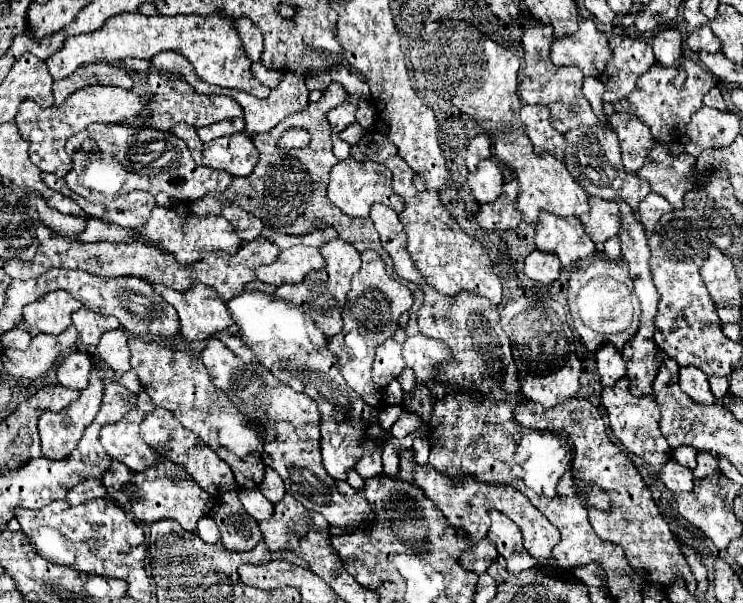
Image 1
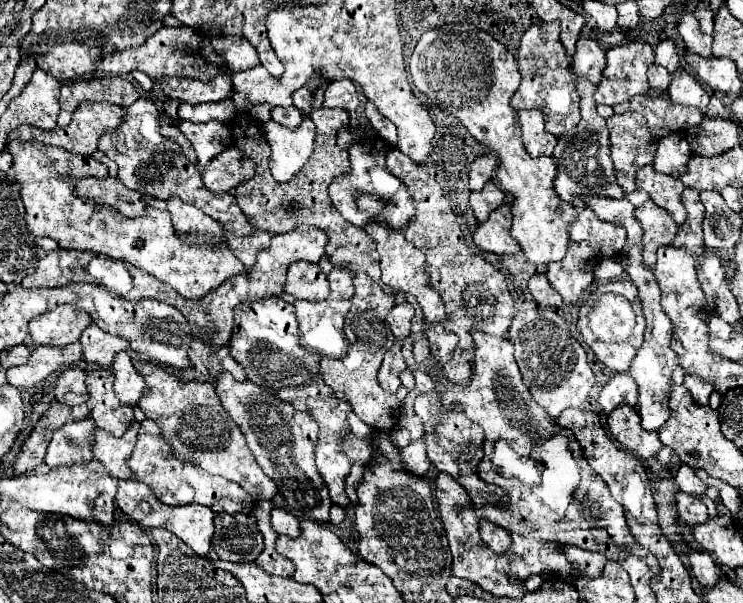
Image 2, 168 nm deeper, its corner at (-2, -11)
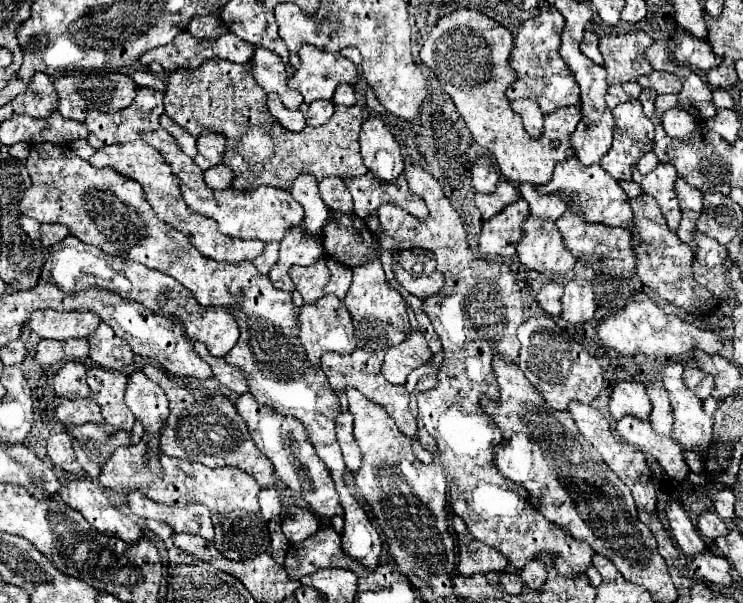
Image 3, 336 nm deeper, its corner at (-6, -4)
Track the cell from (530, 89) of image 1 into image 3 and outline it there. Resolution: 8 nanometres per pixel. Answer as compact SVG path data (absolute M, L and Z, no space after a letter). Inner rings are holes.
M550 6L550 10L540 12L538 16L532 16L518 28L518 36L514 38L514 48L510 54L510 66L516 72L516 82L508 86L506 96L510 100L518 98L530 98L538 102L544 114L560 108L560 106L572 106L580 102L580 88L572 76L572 72L564 66L558 46L560 46L560 34L564 28L562 14Z

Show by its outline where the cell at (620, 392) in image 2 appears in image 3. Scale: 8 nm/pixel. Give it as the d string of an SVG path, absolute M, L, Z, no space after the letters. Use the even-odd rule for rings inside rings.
M618 382L610 396L610 412L616 420L624 416L636 416L640 420L648 420L652 404L648 400L646 388L638 382Z

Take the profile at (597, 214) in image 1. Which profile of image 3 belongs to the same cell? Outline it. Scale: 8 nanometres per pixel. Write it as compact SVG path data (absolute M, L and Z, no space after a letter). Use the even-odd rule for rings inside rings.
M570 210L564 212L564 216L556 222L558 232L564 238L564 244L568 252L574 258L586 260L590 266L594 266L602 280L620 280L620 278L632 278L636 274L636 256L632 252L630 232L626 228L610 228L604 224L588 224L580 216L572 214Z

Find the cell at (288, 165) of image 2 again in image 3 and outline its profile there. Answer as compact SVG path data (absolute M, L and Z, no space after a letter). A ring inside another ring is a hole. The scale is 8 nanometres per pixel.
M316 100L310 104L310 110L306 112L306 124L308 126L322 126L330 120L334 114L334 102L332 100Z

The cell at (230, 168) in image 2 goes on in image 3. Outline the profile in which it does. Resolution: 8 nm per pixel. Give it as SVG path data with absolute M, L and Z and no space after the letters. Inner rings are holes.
M224 164L212 166L204 172L204 182L214 190L226 190L232 184L232 170L228 170Z

